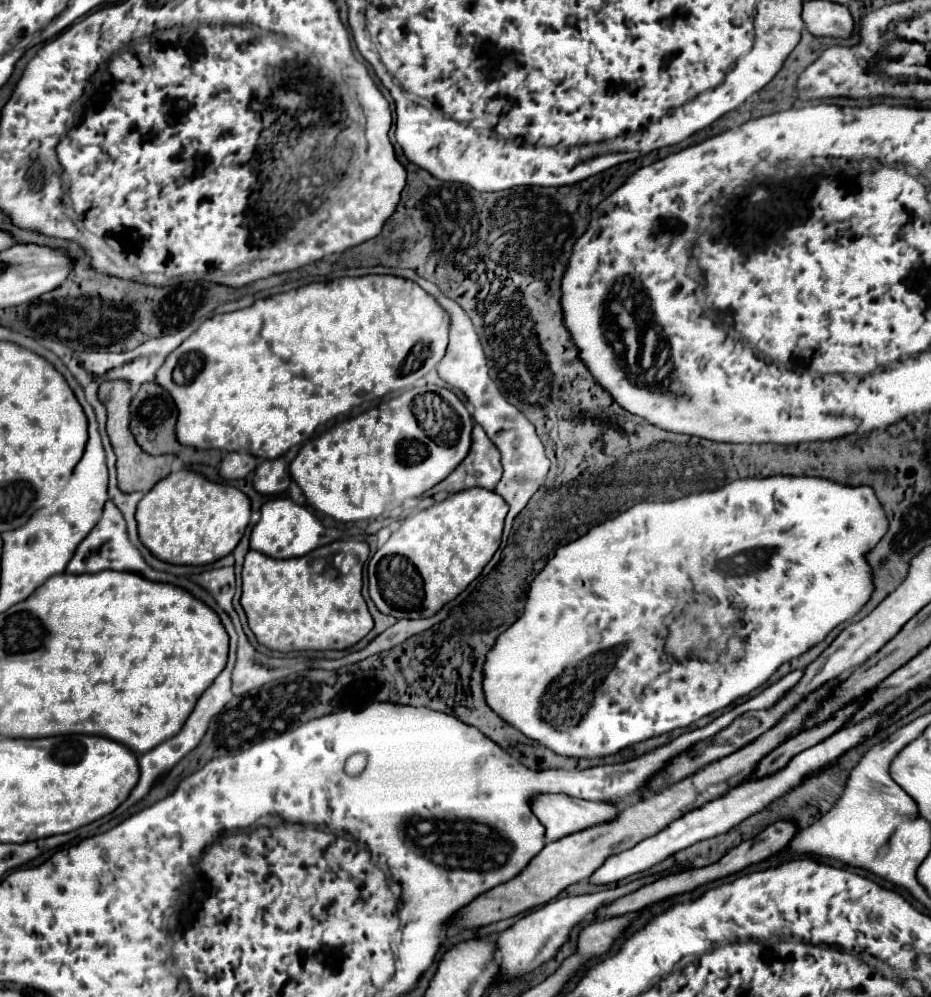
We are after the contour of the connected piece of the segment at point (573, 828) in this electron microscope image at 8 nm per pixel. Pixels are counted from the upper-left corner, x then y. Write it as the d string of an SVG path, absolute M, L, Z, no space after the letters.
M542 793L532 797L530 807L540 823L544 823L548 841L556 841L564 835L582 831L584 827L604 823L604 819L614 819L618 813L618 809L610 803L594 803L556 793Z

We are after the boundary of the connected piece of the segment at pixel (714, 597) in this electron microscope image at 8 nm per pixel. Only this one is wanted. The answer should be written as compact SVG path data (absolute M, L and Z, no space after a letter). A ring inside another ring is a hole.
M776 475L766 479L750 477L750 479L738 479L734 483L728 483L726 487L716 491L692 493L676 501L664 501L664 503L642 501L632 509L620 513L618 517L596 525L582 539L576 539L570 545L560 547L556 555L548 561L548 565L538 573L538 577L530 585L524 615L498 637L496 645L486 657L484 663L486 701L506 723L514 725L526 737L550 747L560 755L572 755L572 757L612 755L630 743L638 743L662 733L670 733L678 727L688 727L690 723L702 719L704 715L720 711L728 707L732 701L736 701L738 697L748 695L752 689L762 685L782 663L800 657L806 649L820 643L838 623L850 621L862 609L862 605L872 595L872 571L866 563L866 553L882 539L886 527L888 521L884 509L880 507L870 487L846 487L820 477L786 477L786 475ZM790 545L794 547L794 555L790 555L788 551L786 557L782 547L790 547ZM750 559L754 561L754 565L748 565ZM725 605L732 605L738 611L738 617L743 623L743 626L734 628L735 634L728 642L727 656L715 655L716 660L710 660L708 657L704 661L689 657L689 651L705 647L710 640L717 640L722 635L723 628L730 625L730 621L721 621L720 613L724 611ZM693 615L696 621L694 625L689 622L689 617ZM697 626L708 627L705 636L693 636L695 633L693 630Z

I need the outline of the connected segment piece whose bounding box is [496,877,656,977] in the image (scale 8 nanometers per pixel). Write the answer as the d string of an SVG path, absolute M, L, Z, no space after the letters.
M646 877L640 881L632 881L624 887L616 887L616 889L608 889L608 891L600 891L600 893L592 893L592 895L580 895L580 897L564 897L564 899L556 899L540 909L536 909L534 913L522 917L518 923L514 923L510 929L506 929L504 933L500 933L498 937L498 949L500 949L500 969L508 975L524 975L536 967L540 967L544 961L548 961L550 957L554 957L558 953L558 949L568 941L568 935L572 931L574 925L578 925L580 921L588 921L588 917L592 919L592 915L596 913L598 907L636 891L638 887L656 881L656 877Z

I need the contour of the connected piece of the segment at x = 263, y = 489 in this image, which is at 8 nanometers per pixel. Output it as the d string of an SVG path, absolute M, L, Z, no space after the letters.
M282 457L274 459L274 461L262 461L254 471L252 483L258 493L282 495L292 483L292 479L288 475L286 461Z

